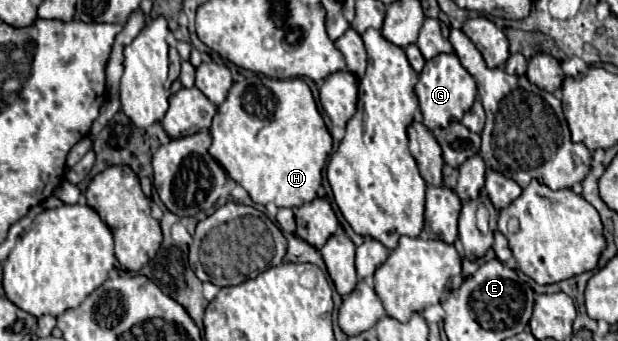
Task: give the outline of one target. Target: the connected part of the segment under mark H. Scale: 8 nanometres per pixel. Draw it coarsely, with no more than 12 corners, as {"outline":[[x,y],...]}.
{"outline":[[254,73],[210,155],[254,203],[316,197],[332,137],[302,79]]}

